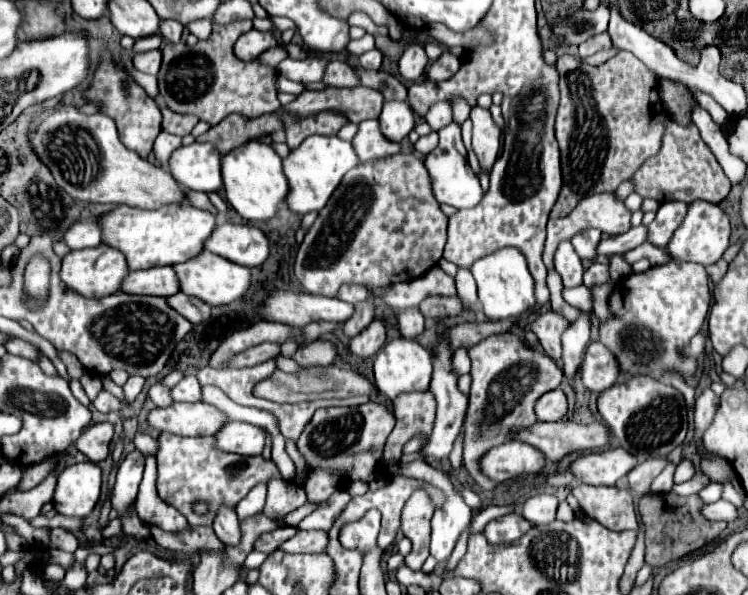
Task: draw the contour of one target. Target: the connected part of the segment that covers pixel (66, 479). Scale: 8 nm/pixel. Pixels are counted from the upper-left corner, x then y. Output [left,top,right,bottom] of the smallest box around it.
[53,461,101,519]

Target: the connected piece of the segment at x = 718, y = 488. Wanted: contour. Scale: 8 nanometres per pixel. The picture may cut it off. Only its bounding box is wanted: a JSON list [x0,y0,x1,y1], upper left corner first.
[699,483,723,503]

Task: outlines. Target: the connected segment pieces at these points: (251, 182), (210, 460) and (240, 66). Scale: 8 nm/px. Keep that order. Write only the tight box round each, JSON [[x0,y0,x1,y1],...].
[[223,141,289,221],[157,431,281,525],[159,19,281,125]]

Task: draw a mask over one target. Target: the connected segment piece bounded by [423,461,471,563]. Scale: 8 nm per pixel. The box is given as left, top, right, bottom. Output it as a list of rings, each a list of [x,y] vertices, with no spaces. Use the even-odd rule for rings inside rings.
[[[423,461],[423,467],[427,471],[425,481],[431,481],[433,485],[439,485],[443,493],[447,493],[447,501],[441,509],[436,509],[431,519],[431,540],[429,552],[439,563],[447,563],[451,557],[461,533],[471,523],[471,509],[465,505],[465,501],[455,493],[451,481],[435,467]]]

